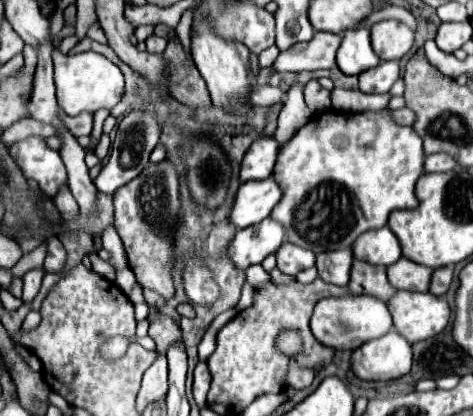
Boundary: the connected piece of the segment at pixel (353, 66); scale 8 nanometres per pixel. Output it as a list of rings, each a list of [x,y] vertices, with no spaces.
[[[366,27],[348,29],[342,39],[342,45],[338,49],[336,61],[344,75],[360,75],[366,69],[376,67],[380,63],[380,59],[372,49],[370,29],[366,29]]]

